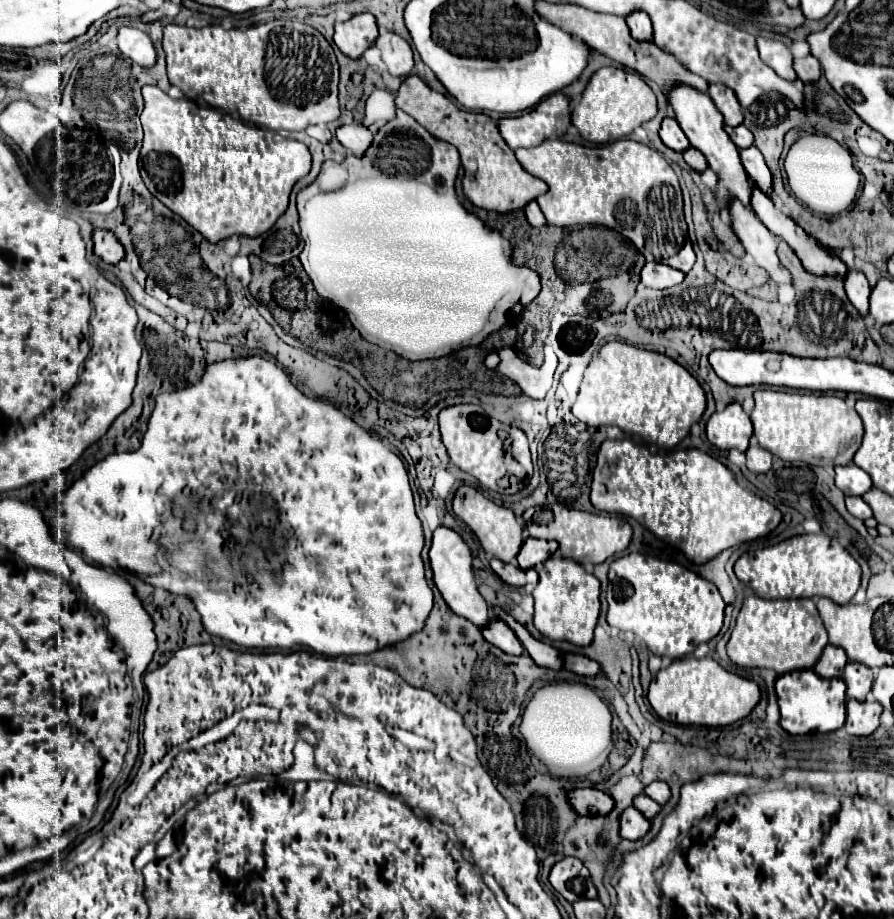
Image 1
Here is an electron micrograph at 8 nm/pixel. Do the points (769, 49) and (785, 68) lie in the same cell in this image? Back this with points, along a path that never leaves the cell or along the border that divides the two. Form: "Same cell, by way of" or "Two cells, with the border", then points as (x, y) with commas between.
Same cell, by way of (778, 58)

